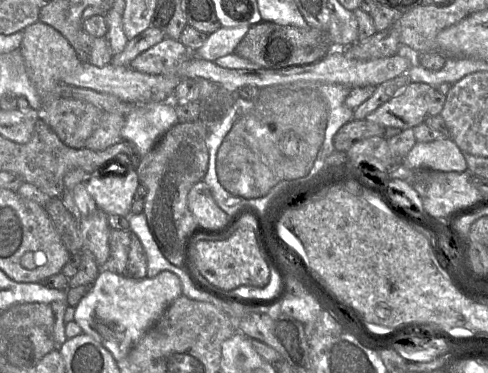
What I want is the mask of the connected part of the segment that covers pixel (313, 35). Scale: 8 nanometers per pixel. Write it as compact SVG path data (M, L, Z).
M262 20L249 27L248 32L236 46L234 53L262 68L282 69L315 63L335 49L328 32L325 30L313 27L303 29Z

